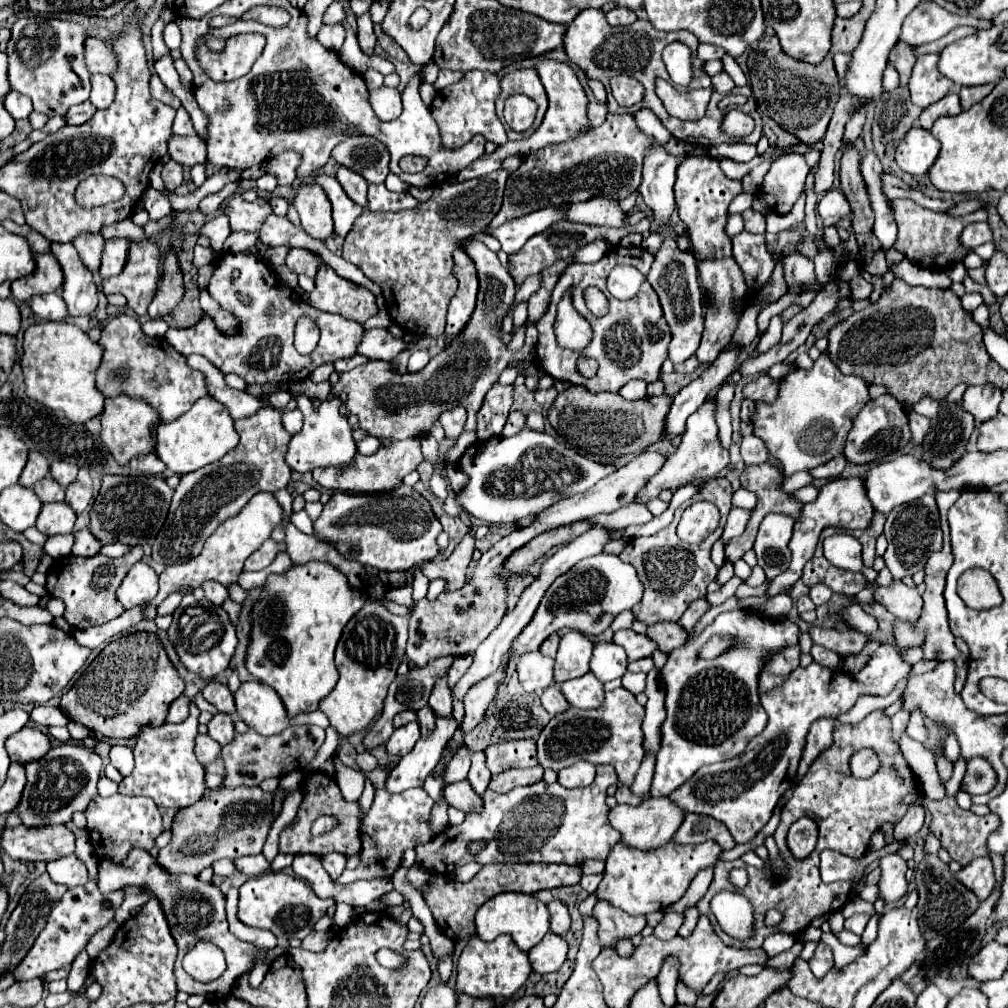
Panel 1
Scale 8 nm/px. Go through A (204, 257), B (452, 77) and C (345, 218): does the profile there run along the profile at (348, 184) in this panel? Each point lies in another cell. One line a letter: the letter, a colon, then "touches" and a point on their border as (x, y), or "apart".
A: apart
B: apart
C: touches (347, 194)

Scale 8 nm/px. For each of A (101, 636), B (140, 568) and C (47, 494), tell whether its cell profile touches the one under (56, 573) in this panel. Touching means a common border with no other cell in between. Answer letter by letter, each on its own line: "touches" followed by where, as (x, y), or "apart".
A: touches (100, 624)
B: touches (121, 581)
C: apart

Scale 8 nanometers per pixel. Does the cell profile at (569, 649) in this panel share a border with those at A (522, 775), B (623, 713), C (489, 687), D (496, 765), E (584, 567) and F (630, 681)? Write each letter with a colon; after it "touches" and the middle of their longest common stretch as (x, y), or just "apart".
A: apart
B: apart
C: apart
D: apart
E: touches (579, 631)
F: apart

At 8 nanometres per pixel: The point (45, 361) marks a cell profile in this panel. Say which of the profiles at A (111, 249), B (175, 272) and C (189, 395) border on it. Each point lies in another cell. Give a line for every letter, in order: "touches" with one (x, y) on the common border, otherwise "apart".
A: apart
B: apart
C: touches (95, 371)

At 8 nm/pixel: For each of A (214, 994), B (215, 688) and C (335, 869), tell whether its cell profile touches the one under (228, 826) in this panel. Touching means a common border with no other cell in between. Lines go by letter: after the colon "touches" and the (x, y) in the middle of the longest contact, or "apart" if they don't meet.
A: touches (172, 874)
B: apart
C: apart

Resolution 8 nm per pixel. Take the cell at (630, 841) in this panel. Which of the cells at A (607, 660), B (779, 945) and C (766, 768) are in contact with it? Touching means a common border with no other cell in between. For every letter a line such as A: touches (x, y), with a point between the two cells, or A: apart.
A: apart
B: apart
C: touches (676, 805)

